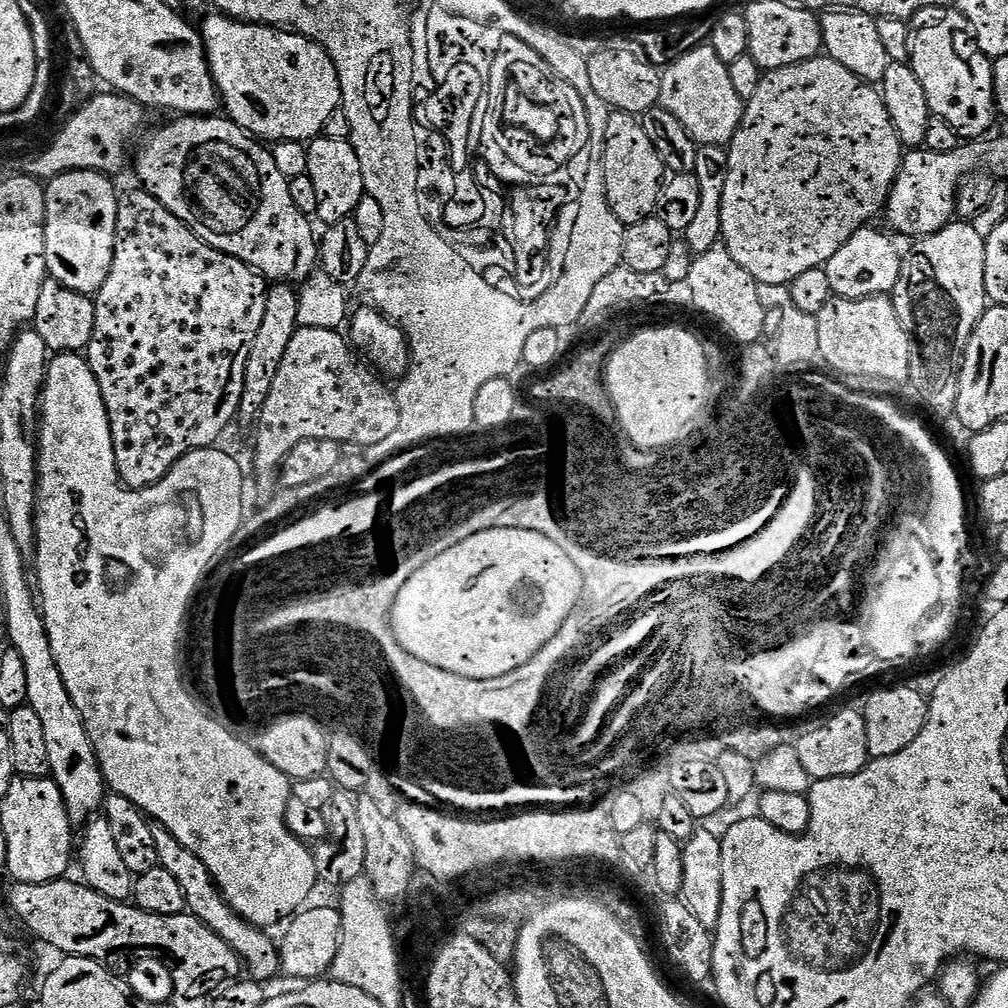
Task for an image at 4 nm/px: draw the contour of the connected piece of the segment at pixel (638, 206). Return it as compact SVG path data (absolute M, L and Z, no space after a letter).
M612 112L606 122L604 139L604 190L612 213L625 226L655 216L658 194L665 179L664 163L650 143L643 119L625 112Z

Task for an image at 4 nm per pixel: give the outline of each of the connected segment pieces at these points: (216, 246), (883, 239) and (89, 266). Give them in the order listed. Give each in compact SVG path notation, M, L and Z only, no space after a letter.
M220 114L181 116L169 120L172 120L169 124L154 129L148 137L145 135L144 145L135 149L136 176L144 183L141 184L143 191L158 198L170 214L179 218L196 237L214 250L238 258L269 281L303 285L318 268L318 236L312 233L313 221L300 213L294 204L289 181L282 170L274 166L271 151L233 120Z
M876 226L860 228L845 242L842 250L834 254L834 258L825 262L823 269L830 281L833 297L841 300L861 300L867 296L891 293L898 282L902 252L901 249L896 249L897 241L887 231L884 232L879 232Z
M67 172L47 181L44 190L44 257L49 277L59 287L95 297L114 262L116 249L116 219L118 218L118 191L103 172Z

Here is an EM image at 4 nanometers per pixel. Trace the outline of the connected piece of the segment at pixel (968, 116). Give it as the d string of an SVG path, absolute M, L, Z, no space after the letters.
M955 6L927 8L913 16L910 24L910 63L914 74L918 74L918 82L922 82L922 90L926 90L926 102L933 117L946 122L965 141L987 137L993 131L992 123L998 120L992 61L978 50L966 18Z

